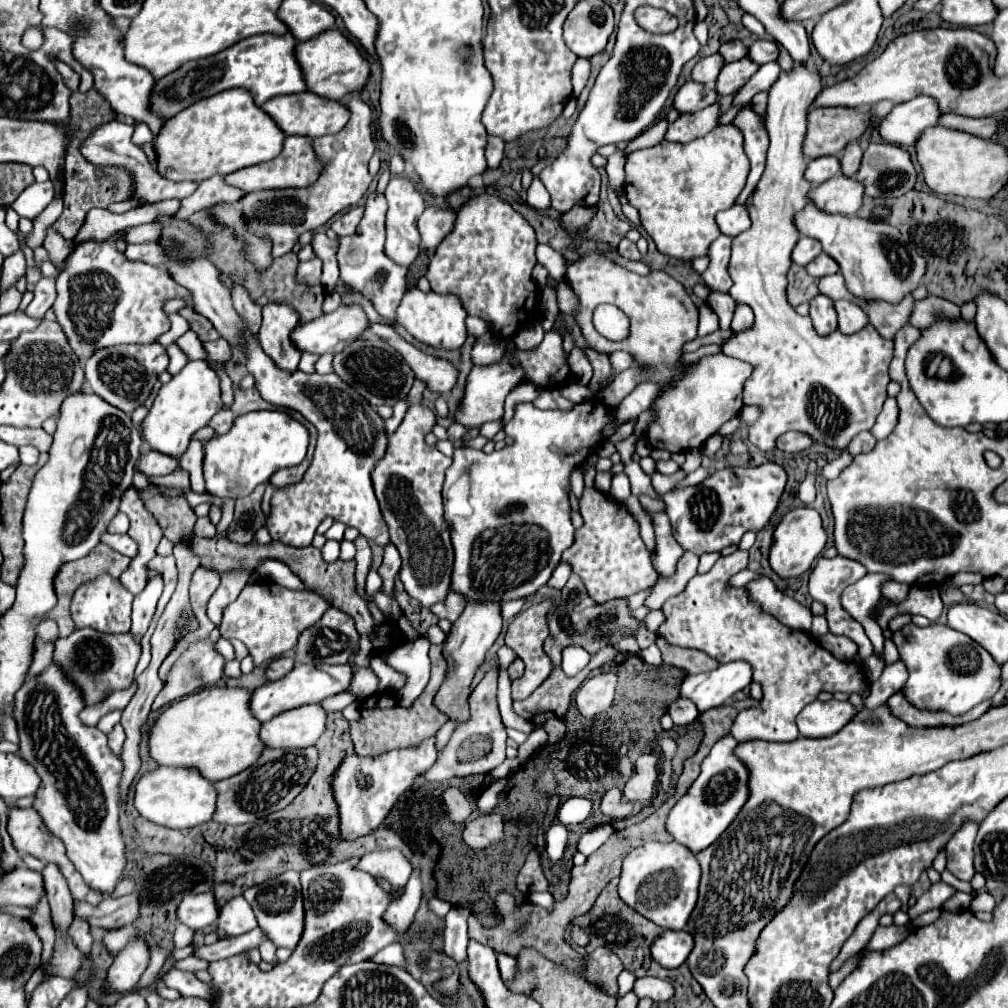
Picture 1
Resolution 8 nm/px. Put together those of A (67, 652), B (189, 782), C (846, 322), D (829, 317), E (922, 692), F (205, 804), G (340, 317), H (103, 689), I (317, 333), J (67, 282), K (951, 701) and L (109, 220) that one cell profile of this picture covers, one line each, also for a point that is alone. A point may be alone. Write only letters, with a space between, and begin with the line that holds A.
A H
B F
C
D
E K
G I
J
L

